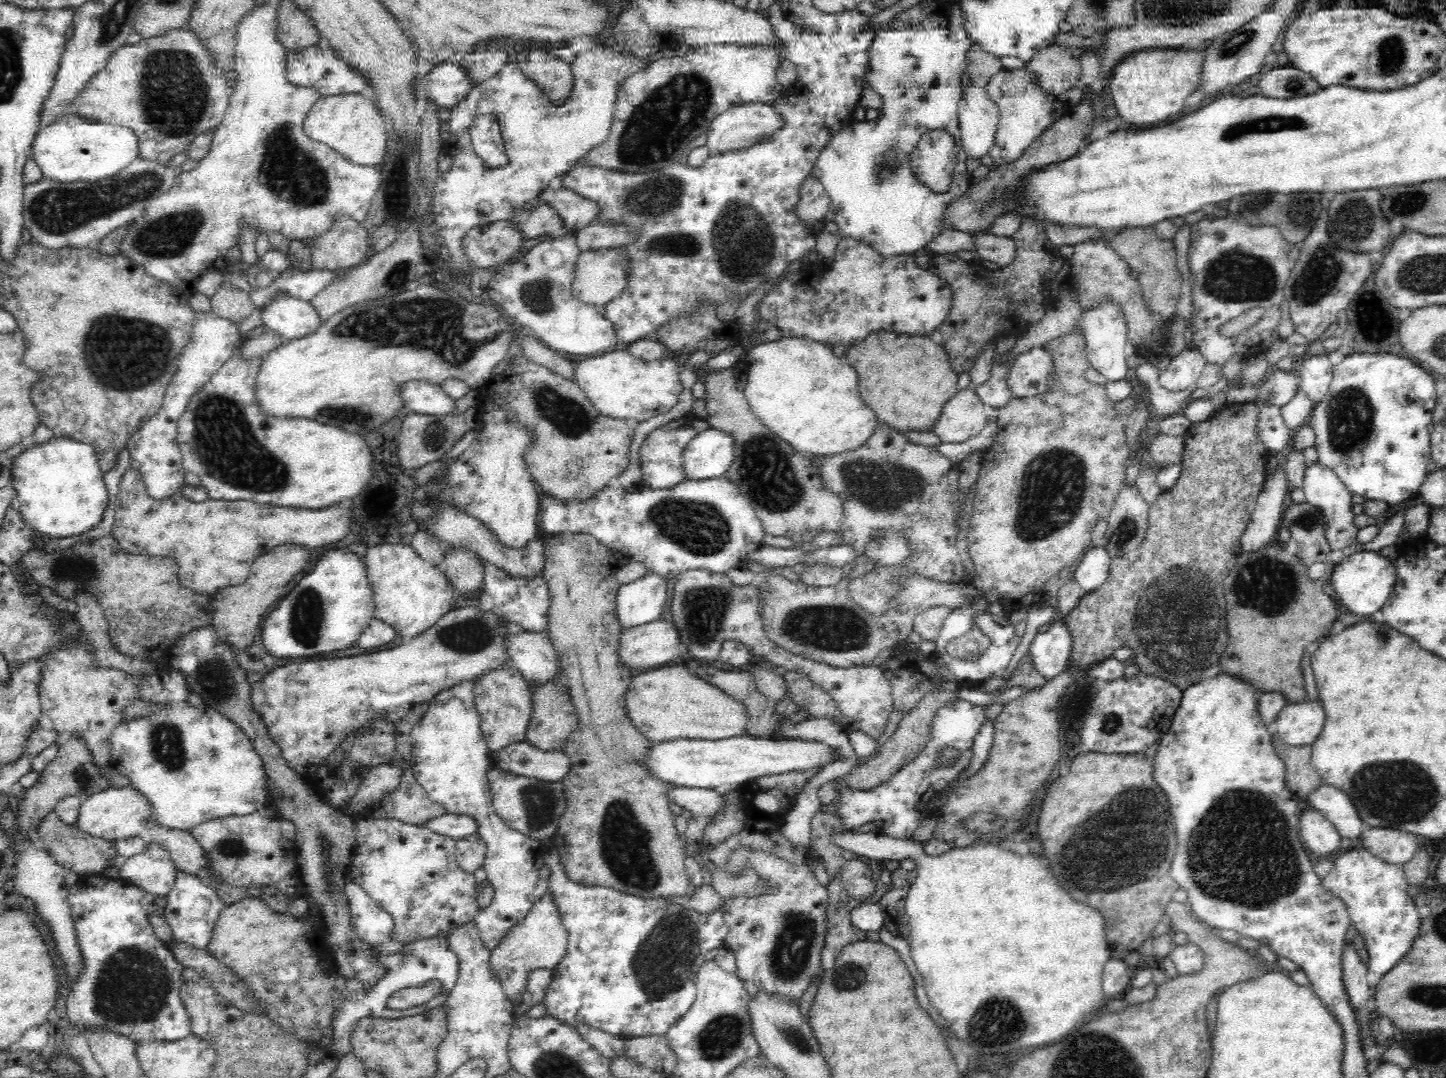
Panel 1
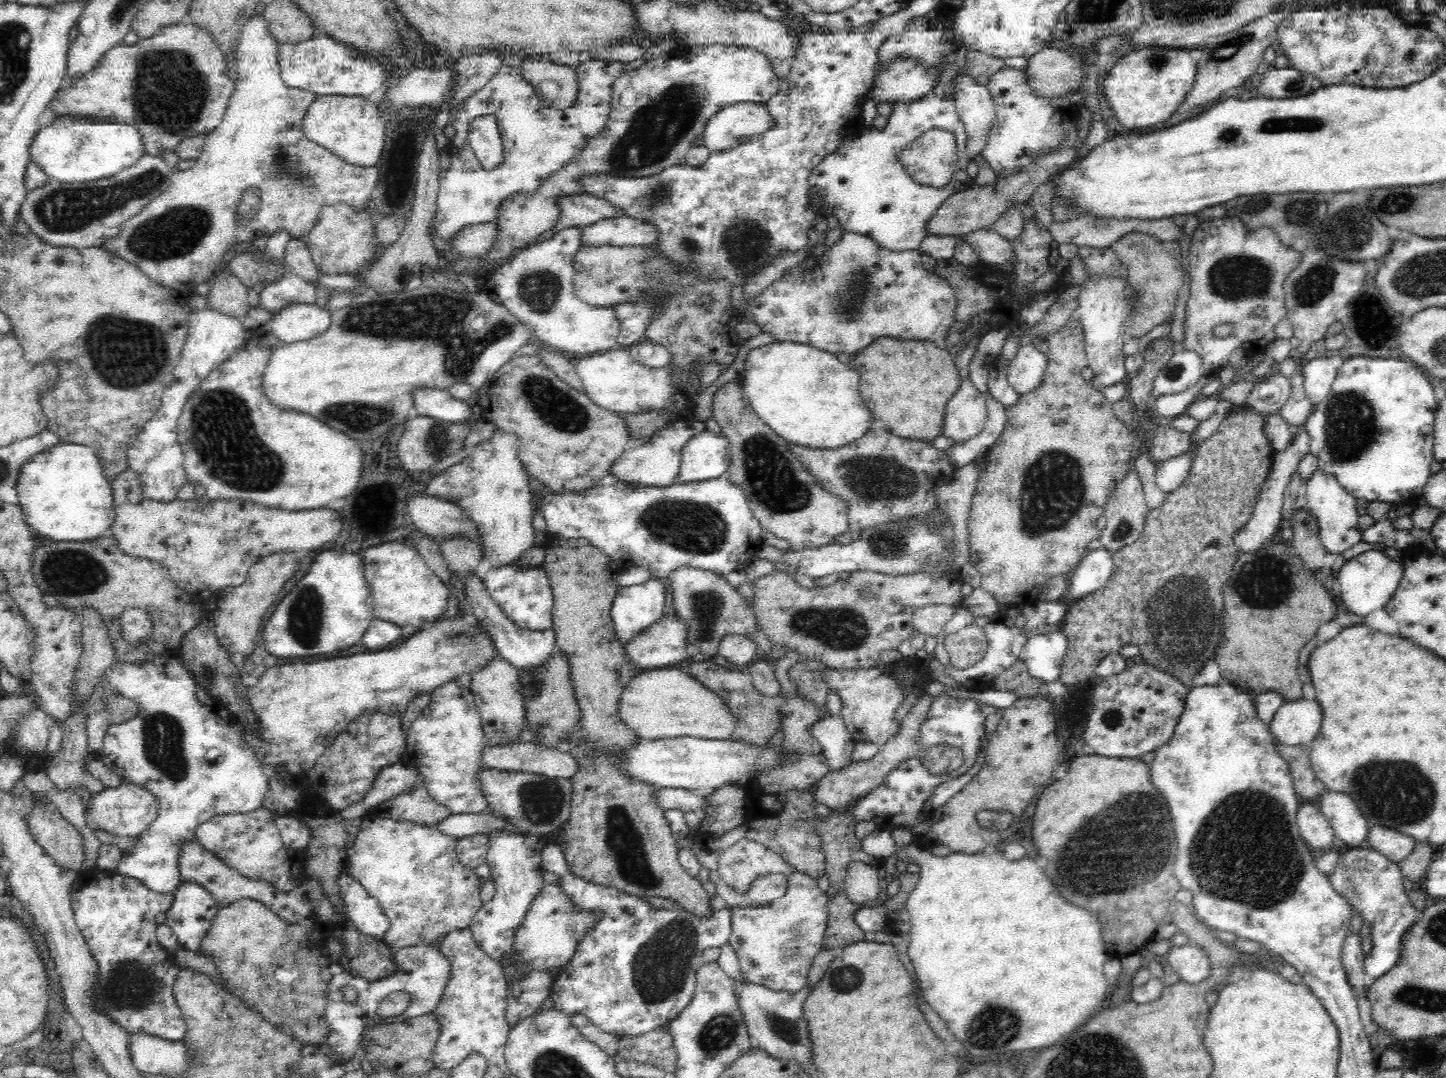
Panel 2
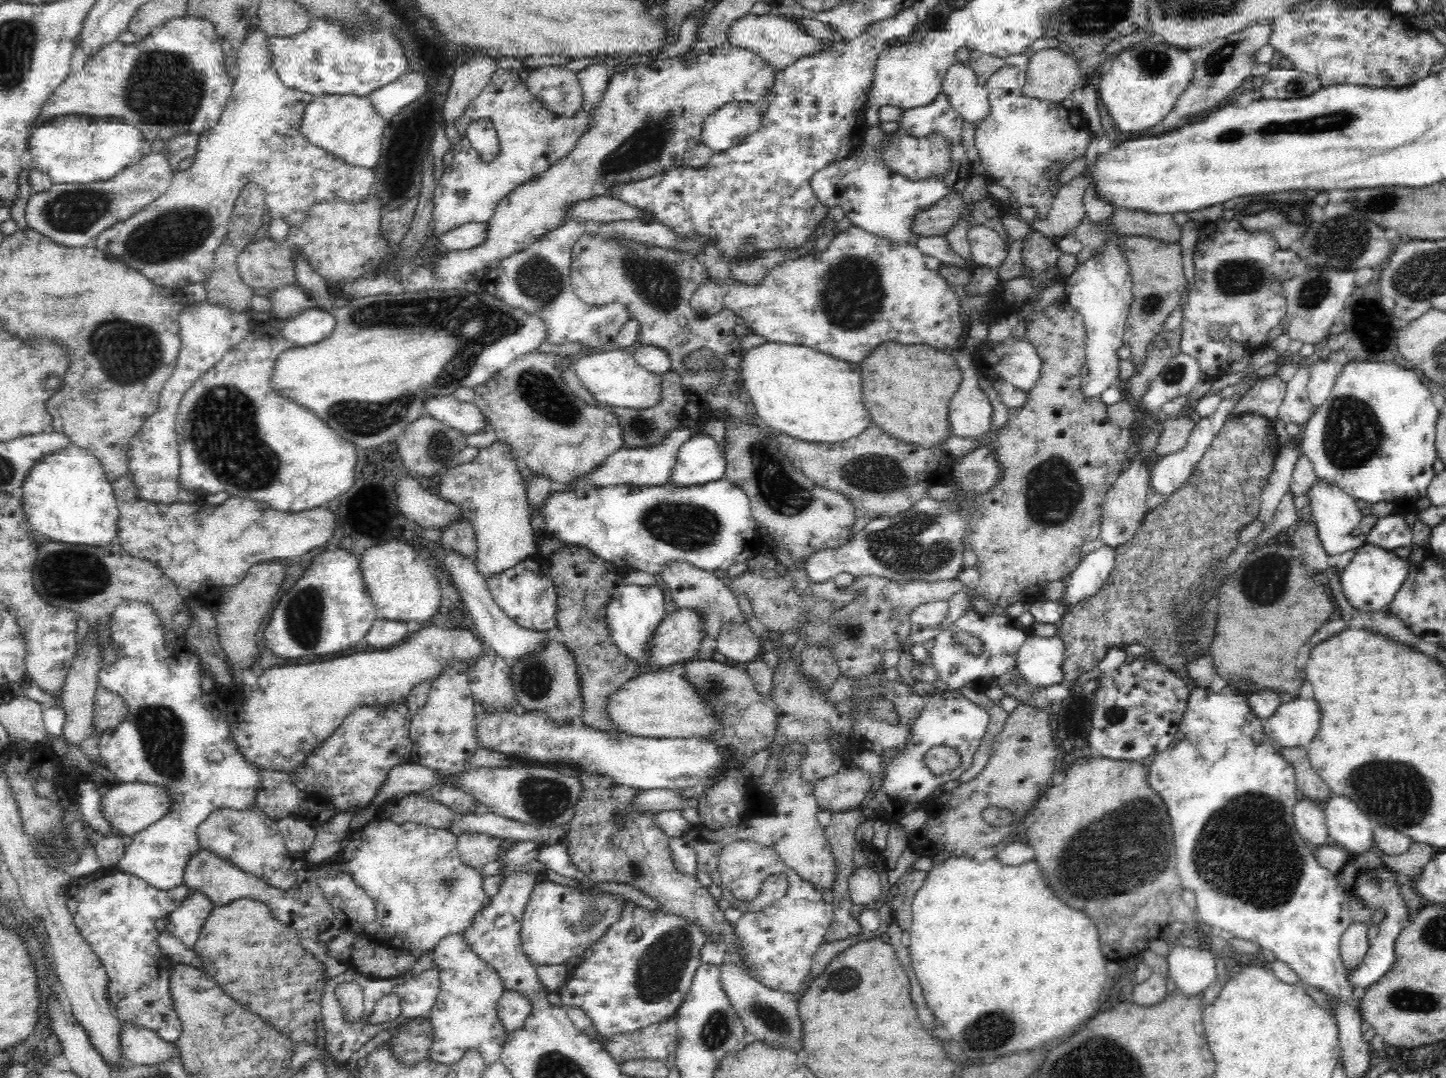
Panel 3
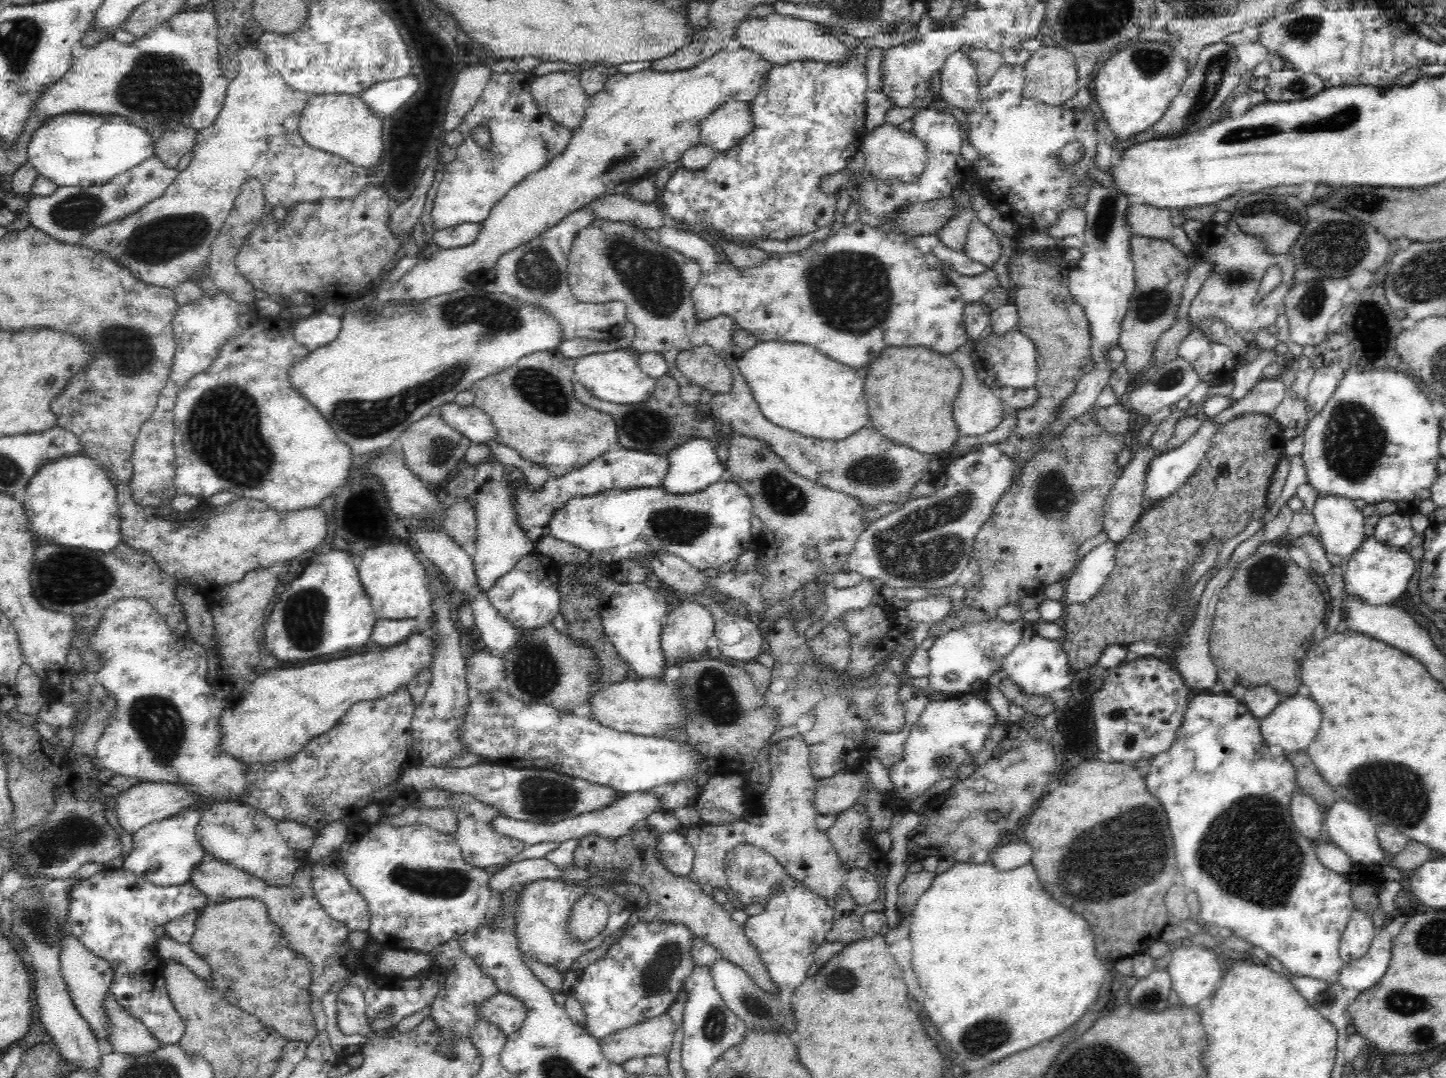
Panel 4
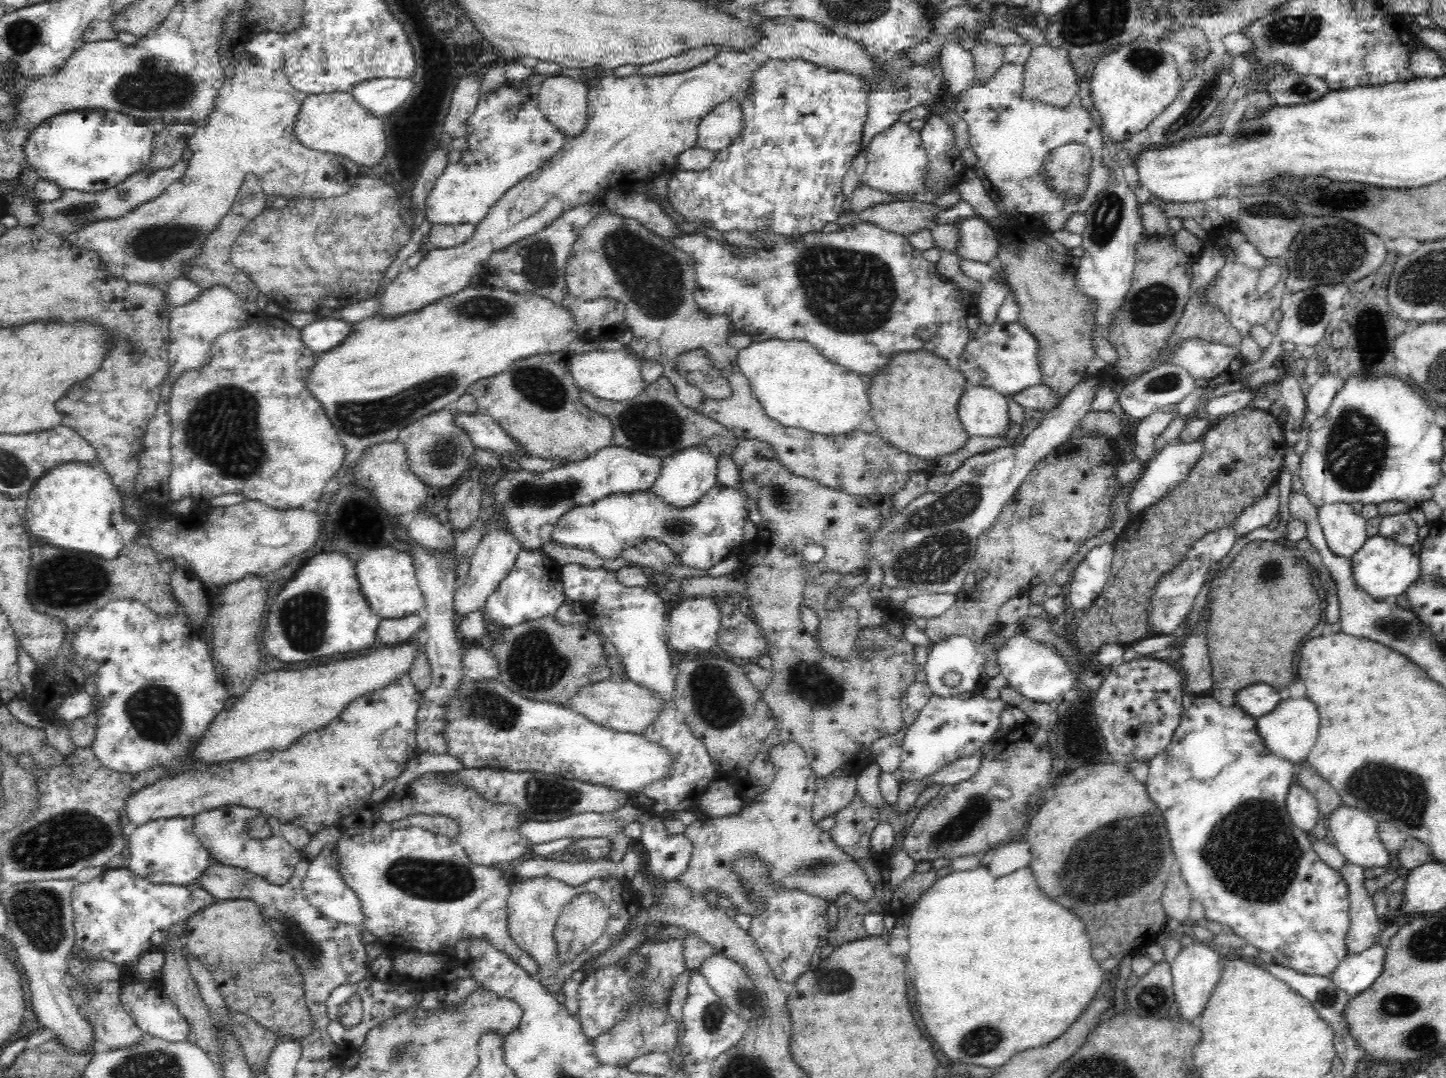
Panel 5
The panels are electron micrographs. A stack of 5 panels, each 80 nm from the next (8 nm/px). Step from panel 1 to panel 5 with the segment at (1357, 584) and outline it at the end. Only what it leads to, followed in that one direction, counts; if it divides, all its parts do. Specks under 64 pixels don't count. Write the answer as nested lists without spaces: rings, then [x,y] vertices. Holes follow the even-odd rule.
[[[1380,534],[1368,537],[1364,546],[1361,546],[1360,550],[1352,556],[1351,561],[1352,577],[1356,579],[1356,583],[1372,597],[1381,600],[1398,597],[1422,576],[1420,555],[1415,554],[1410,546],[1400,544]]]

